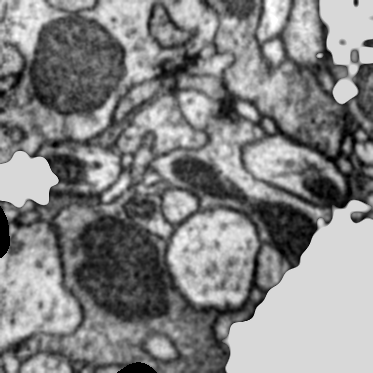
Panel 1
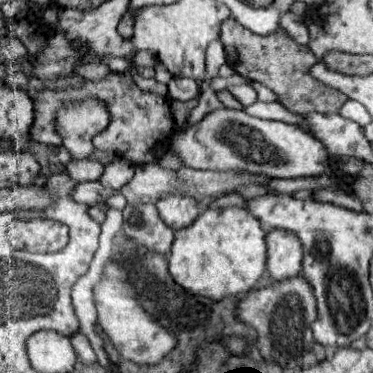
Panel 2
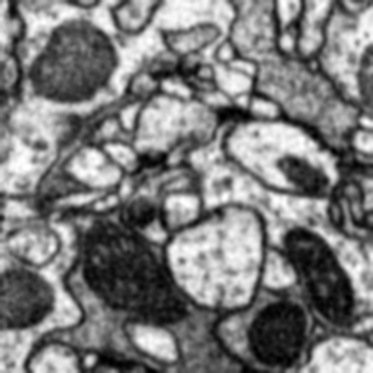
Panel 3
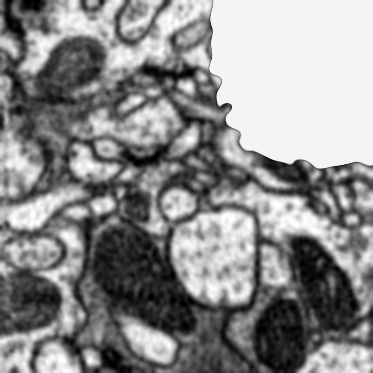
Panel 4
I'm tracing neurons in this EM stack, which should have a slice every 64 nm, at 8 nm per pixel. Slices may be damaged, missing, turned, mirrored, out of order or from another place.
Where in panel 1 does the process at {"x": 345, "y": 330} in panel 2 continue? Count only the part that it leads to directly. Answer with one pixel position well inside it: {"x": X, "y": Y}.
{"x": 286, "y": 220}

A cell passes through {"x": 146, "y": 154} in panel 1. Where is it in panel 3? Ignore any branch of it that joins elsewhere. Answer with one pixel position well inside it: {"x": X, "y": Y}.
{"x": 121, "y": 278}

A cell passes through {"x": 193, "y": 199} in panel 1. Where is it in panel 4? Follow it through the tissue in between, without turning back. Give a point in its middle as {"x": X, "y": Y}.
{"x": 177, "y": 202}

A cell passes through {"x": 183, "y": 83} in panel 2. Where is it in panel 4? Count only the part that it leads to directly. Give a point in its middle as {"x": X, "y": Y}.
{"x": 187, "y": 84}

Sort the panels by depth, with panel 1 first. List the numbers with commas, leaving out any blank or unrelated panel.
1, 3, 4, 2

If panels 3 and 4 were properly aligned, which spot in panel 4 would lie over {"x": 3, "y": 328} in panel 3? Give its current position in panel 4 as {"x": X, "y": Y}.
{"x": 10, "y": 328}

